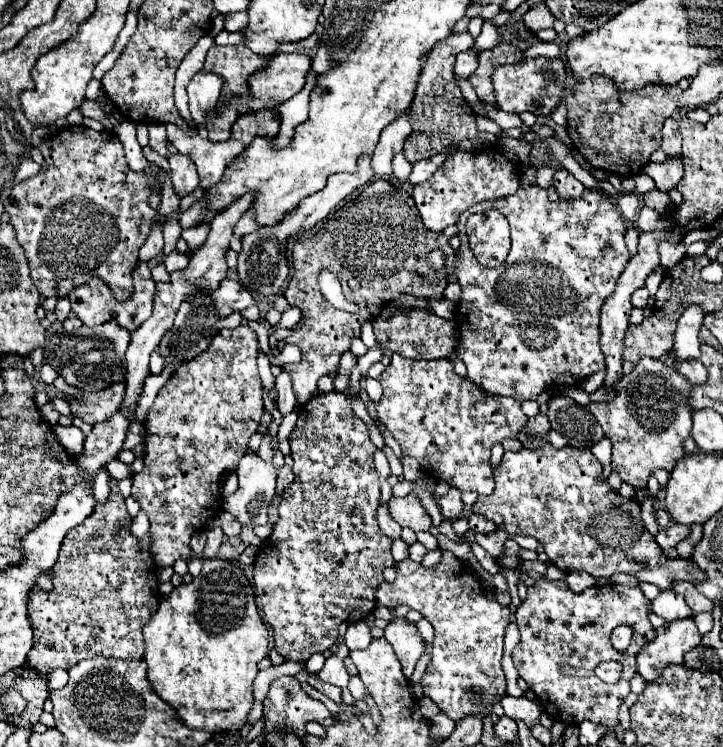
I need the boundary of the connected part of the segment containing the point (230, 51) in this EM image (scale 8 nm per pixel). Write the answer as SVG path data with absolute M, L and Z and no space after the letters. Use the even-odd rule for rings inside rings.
M214 44L208 50L204 70L216 72L224 80L224 88L220 94L220 100L228 96L228 92L244 92L244 84L248 84L248 76L260 66L264 66L270 58L256 56L250 48L244 48L244 44L238 46L218 46Z

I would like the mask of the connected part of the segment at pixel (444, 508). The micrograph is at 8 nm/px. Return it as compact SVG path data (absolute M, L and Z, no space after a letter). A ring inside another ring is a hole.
M450 488L442 498L440 498L440 512L446 520L456 520L462 514L462 492L456 488Z

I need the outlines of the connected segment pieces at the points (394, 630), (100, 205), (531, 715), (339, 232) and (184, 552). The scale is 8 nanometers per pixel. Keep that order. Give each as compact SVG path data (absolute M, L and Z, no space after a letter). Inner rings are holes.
M394 618L388 626L386 626L386 634L384 638L390 642L390 646L394 648L400 664L402 664L402 672L406 676L406 680L410 680L414 666L424 650L422 644L422 636L416 628L416 624L408 622L406 618Z
M68 126L68 128L58 130L54 136L50 136L50 140L42 142L42 144L40 144L40 152L42 152L42 156L44 156L46 170L42 170L42 172L38 172L36 176L28 178L28 180L24 180L24 182L20 182L20 184L16 184L16 186L12 188L12 194L10 194L10 198L8 198L8 204L4 204L4 206L6 206L6 212L10 214L12 226L16 228L16 238L20 240L24 252L26 252L26 256L28 256L28 262L30 262L30 268L32 268L32 282L34 282L34 286L38 288L38 292L40 292L44 298L48 298L48 296L68 296L68 292L70 292L72 288L76 288L76 286L80 286L80 284L86 284L90 278L96 278L96 276L98 276L98 278L102 278L106 284L110 284L112 294L116 296L116 300L126 300L126 298L130 298L130 294L132 294L132 266L134 266L136 260L138 260L138 250L140 250L140 246L146 242L146 238L148 238L152 226L156 224L156 220L162 218L162 216L166 216L166 214L170 214L170 212L174 212L174 210L178 208L178 204L180 204L180 196L178 196L176 190L172 188L172 182L170 182L168 174L166 174L160 166L156 166L156 164L152 164L152 174L148 174L148 172L132 172L132 170L128 168L128 164L126 164L126 158L124 158L124 146L122 146L122 142L118 140L118 136L116 136L112 130L96 132L96 130L90 130L90 128L86 128L86 126ZM154 178L158 178L158 180L162 182L162 192L160 192L162 202L160 202L158 210L154 210L154 208L148 206L150 182L152 182Z
M504 696L504 700L500 702L506 716L512 718L512 720L522 720L528 728L536 726L538 720L540 720L540 706L532 700L528 700L526 696L520 696L520 698L514 698L514 696Z
M374 180L360 190L360 194L344 202L324 224L310 236L302 238L292 248L292 278L284 290L290 306L302 312L300 326L284 340L302 350L302 358L296 364L284 364L292 378L292 388L298 404L306 404L316 394L316 382L320 376L336 374L342 354L349 350L352 338L360 336L364 322L372 322L380 316L382 304L390 304L400 294L410 294L416 298L440 300L446 288L446 274L454 266L454 250L444 234L428 232L416 212L412 196L392 186L386 180ZM432 250L442 250L446 254L446 264L442 270L428 266L428 254ZM330 270L342 282L346 300L358 306L358 312L350 314L346 310L332 308L322 296L318 286L318 274ZM348 278L358 278L360 290L348 288Z
M238 326L234 330L220 330L210 346L200 354L196 356L194 360L190 362L184 362L178 372L162 386L162 390L158 392L156 400L154 400L154 406L150 408L148 412L148 418L144 422L144 428L146 428L146 456L144 456L144 470L140 474L134 474L132 476L132 496L140 502L140 508L148 514L150 518L150 532L152 532L152 556L154 562L158 568L166 568L166 566L172 566L178 558L192 558L192 550L190 550L190 538L192 534L202 528L214 514L218 514L218 508L222 504L222 492L220 492L220 482L222 478L236 470L238 468L238 462L240 458L244 456L246 448L248 448L248 440L250 436L258 430L258 424L260 424L260 418L264 414L264 402L262 402L262 384L260 384L260 376L258 376L258 366L256 366L256 358L258 358L258 342L256 342L256 334L250 326Z

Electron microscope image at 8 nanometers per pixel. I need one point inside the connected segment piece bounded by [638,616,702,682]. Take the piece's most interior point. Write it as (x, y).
(672, 641)

